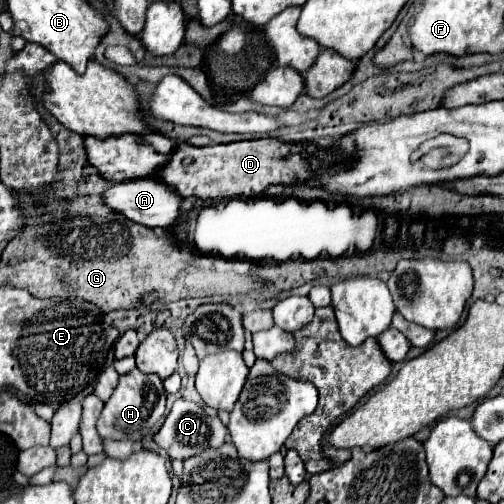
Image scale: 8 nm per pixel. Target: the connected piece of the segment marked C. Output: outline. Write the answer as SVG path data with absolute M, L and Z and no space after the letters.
M178 398L170 410L170 414L166 416L164 424L160 426L160 430L154 434L154 442L164 448L168 452L168 456L174 460L186 460L190 456L196 456L200 454L204 448L212 446L212 448L218 448L224 444L226 440L226 426L220 422L220 418L212 418L204 412L204 408L196 402L190 402L190 400L184 400L184 398Z

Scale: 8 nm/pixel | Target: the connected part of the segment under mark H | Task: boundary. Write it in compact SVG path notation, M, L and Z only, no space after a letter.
M134 368L128 374L120 376L116 390L104 404L104 410L96 424L98 434L102 438L112 440L142 440L164 416L164 404L166 404L166 392L162 380L156 374L144 374L138 368Z

